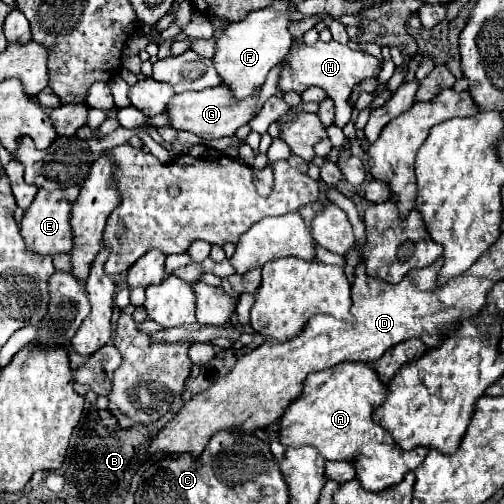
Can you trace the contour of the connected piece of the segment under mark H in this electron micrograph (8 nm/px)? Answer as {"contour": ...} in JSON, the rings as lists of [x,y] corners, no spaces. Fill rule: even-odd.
{"contour":[[[319,40],[313,46],[307,46],[307,44],[301,44],[297,48],[293,46],[291,52],[287,54],[287,62],[289,64],[283,68],[281,78],[279,78],[281,92],[293,90],[293,92],[301,94],[311,86],[321,88],[335,102],[335,124],[339,128],[343,128],[347,124],[347,120],[349,120],[351,110],[349,110],[347,98],[349,98],[353,86],[361,84],[361,82],[365,82],[369,78],[375,78],[379,74],[379,70],[381,70],[381,64],[379,64],[379,60],[375,56],[371,56],[367,52],[351,50],[349,46],[343,46],[343,44],[335,42],[335,40],[331,40],[327,44]]]}

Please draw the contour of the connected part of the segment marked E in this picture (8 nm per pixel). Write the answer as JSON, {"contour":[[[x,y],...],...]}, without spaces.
{"contour":[[[39,190],[19,226],[27,246],[37,254],[57,254],[57,252],[69,252],[73,248],[71,202],[65,198],[63,190],[53,190],[53,192]]]}

